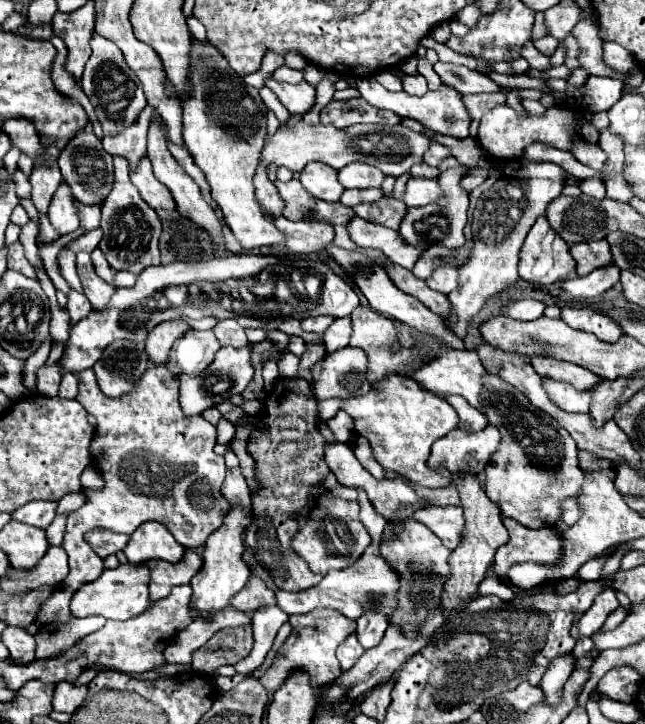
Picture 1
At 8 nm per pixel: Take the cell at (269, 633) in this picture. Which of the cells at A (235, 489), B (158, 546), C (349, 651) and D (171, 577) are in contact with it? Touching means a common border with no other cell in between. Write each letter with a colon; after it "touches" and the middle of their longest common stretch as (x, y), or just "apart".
A: apart
B: apart
C: apart
D: apart

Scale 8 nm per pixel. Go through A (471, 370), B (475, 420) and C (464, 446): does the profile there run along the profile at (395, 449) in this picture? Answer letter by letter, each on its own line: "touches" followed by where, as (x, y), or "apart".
A: touches (425, 387)
B: touches (454, 410)
C: touches (430, 453)

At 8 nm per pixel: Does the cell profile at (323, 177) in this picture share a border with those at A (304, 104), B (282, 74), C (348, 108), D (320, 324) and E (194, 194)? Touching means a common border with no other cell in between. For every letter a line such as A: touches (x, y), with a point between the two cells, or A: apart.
A: apart
B: apart
C: apart
D: apart
E: apart

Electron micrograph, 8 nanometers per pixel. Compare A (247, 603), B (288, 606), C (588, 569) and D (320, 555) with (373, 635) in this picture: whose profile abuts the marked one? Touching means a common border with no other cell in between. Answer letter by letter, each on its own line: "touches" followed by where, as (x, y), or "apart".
A: apart
B: touches (373, 610)
C: apart
D: apart

